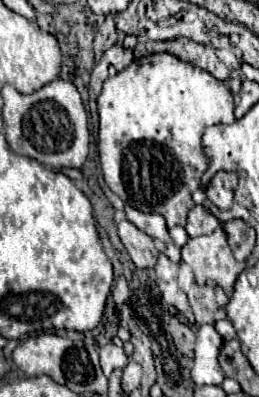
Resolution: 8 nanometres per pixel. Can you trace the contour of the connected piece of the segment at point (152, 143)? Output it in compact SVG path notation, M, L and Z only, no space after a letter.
M158 53L132 61L124 71L104 81L98 97L98 115L98 151L106 185L130 207L162 215L168 227L184 225L188 211L194 207L192 191L200 187L200 177L208 167L208 159L202 153L204 129L234 121L232 93L208 71L184 63L170 53Z

